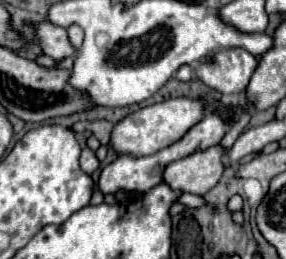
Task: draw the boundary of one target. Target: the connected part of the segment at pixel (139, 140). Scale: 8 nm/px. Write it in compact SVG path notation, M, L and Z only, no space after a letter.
M175 98L165 100L153 106L145 106L129 116L125 116L121 122L113 126L109 150L115 150L117 154L129 154L129 156L147 156L161 148L171 146L177 142L193 124L197 124L205 114L207 100L189 100L189 98Z

